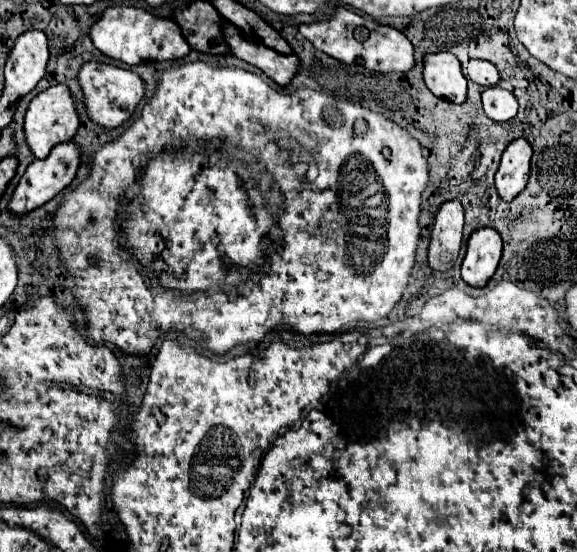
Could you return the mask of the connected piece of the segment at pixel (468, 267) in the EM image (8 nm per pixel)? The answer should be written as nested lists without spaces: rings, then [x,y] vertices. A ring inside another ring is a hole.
[[[479,228],[467,242],[467,254],[461,264],[461,278],[473,286],[483,288],[497,270],[501,258],[501,236],[493,228]]]

